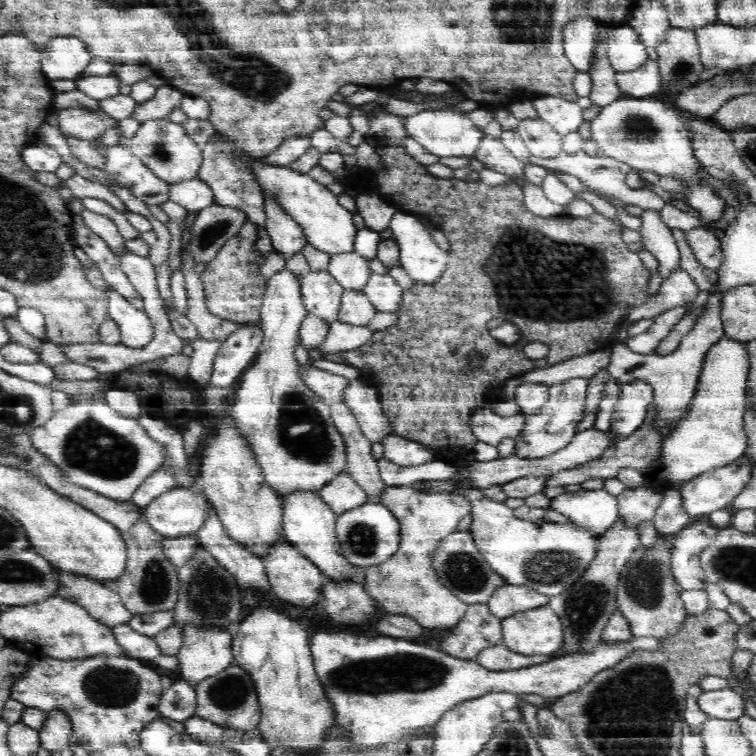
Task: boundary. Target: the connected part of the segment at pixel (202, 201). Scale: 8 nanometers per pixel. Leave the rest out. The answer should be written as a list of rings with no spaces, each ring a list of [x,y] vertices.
[[[198,178],[171,185],[169,187],[169,200],[178,203],[188,212],[196,214],[215,205],[215,197],[210,186]]]

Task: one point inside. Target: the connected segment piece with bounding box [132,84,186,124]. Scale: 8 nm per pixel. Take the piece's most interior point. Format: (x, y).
(167, 98)

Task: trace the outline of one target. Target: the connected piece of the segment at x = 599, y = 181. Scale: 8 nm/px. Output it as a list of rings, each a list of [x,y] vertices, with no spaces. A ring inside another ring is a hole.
[[[563,150],[560,151],[554,158],[540,158],[534,155],[528,157],[528,164],[540,165],[550,171],[562,172],[576,176],[584,182],[589,191],[600,191],[604,195],[610,195],[615,199],[620,199],[623,203],[632,204],[646,210],[660,210],[666,206],[663,199],[651,190],[640,188],[632,189],[627,183],[627,175],[633,170],[628,164],[614,160],[606,155],[602,156],[589,156],[584,151],[577,152],[576,154],[568,154]]]

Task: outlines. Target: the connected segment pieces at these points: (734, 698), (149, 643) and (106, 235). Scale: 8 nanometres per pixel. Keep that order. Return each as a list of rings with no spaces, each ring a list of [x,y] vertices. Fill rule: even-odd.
[[[730,687],[703,692],[698,698],[700,710],[718,720],[737,720],[744,715],[746,702]]]
[[[118,624],[117,627],[111,629],[118,645],[131,659],[143,660],[148,663],[163,655],[153,637],[136,632],[129,624]]]
[[[86,209],[80,215],[84,219],[86,227],[98,234],[108,244],[108,247],[114,251],[114,255],[117,257],[125,255],[127,252],[125,238],[122,237],[120,230],[110,217]]]

